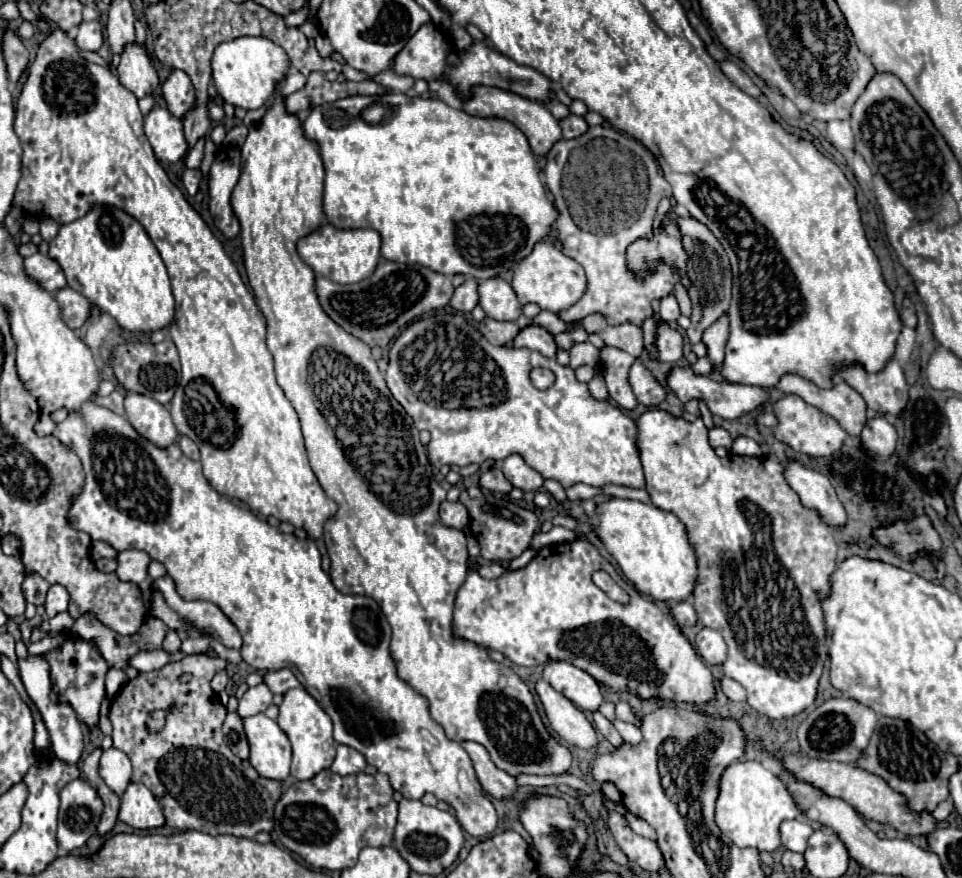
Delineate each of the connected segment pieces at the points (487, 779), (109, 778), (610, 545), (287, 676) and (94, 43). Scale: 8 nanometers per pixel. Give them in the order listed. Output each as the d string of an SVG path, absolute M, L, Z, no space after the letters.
M464 741L462 747L466 749L466 753L470 755L472 763L474 763L474 771L478 777L478 783L482 785L482 791L498 801L502 799L510 799L516 791L518 791L518 783L514 777L510 777L508 773L504 773L502 769L498 769L492 761L488 751L472 741Z
M110 747L108 751L102 753L100 757L100 777L104 779L104 783L120 797L124 795L128 783L130 783L130 773L132 773L132 765L128 755L124 755L122 751Z
M610 499L608 503L598 505L596 509L600 517L600 525L596 527L596 533L604 547L614 555L618 561L622 573L636 585L636 589L644 595L650 595L656 601L684 601L692 597L692 591L696 587L696 549L692 547L688 539L688 529L680 519L676 519L674 513L662 511L654 507L652 503L642 503L642 501L632 501L632 499Z
M280 669L280 671L268 671L264 673L264 683L270 687L272 693L286 693L292 687L300 687L298 679L290 669Z
M82 21L80 31L76 35L76 45L82 51L98 51L104 45L102 25L98 21Z

